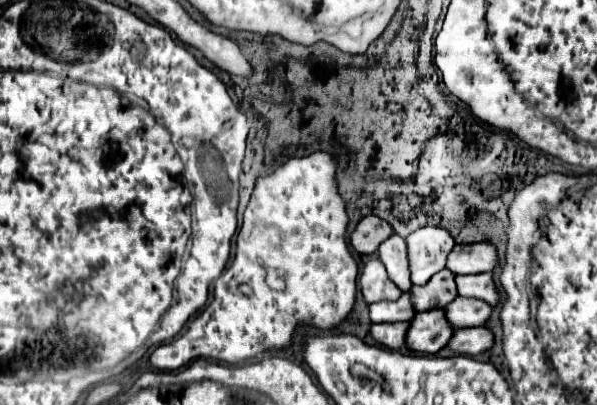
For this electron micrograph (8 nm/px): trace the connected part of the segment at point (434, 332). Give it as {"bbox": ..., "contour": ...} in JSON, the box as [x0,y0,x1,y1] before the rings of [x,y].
{"bbox":[405,309,453,355],"contour":[[[431,309],[425,313],[415,313],[415,317],[409,321],[405,345],[409,351],[433,355],[445,347],[451,335],[453,327],[445,321],[443,311]]]}

